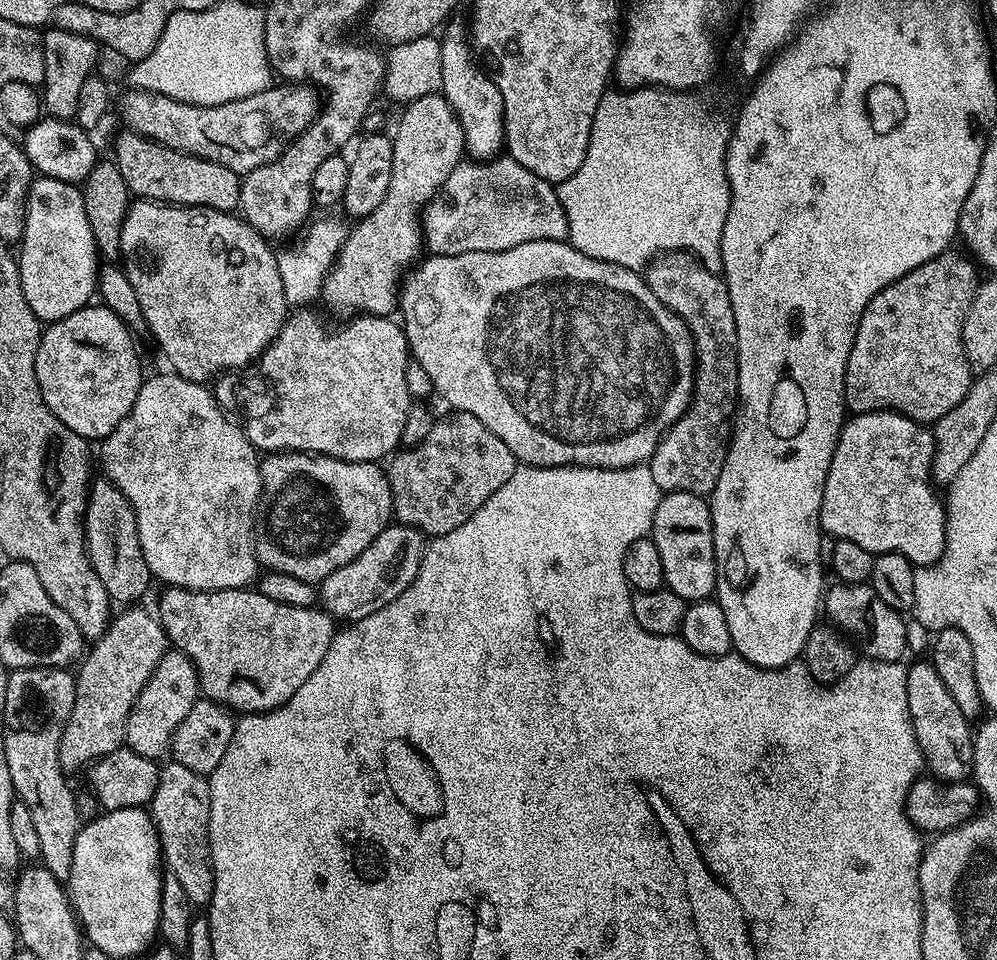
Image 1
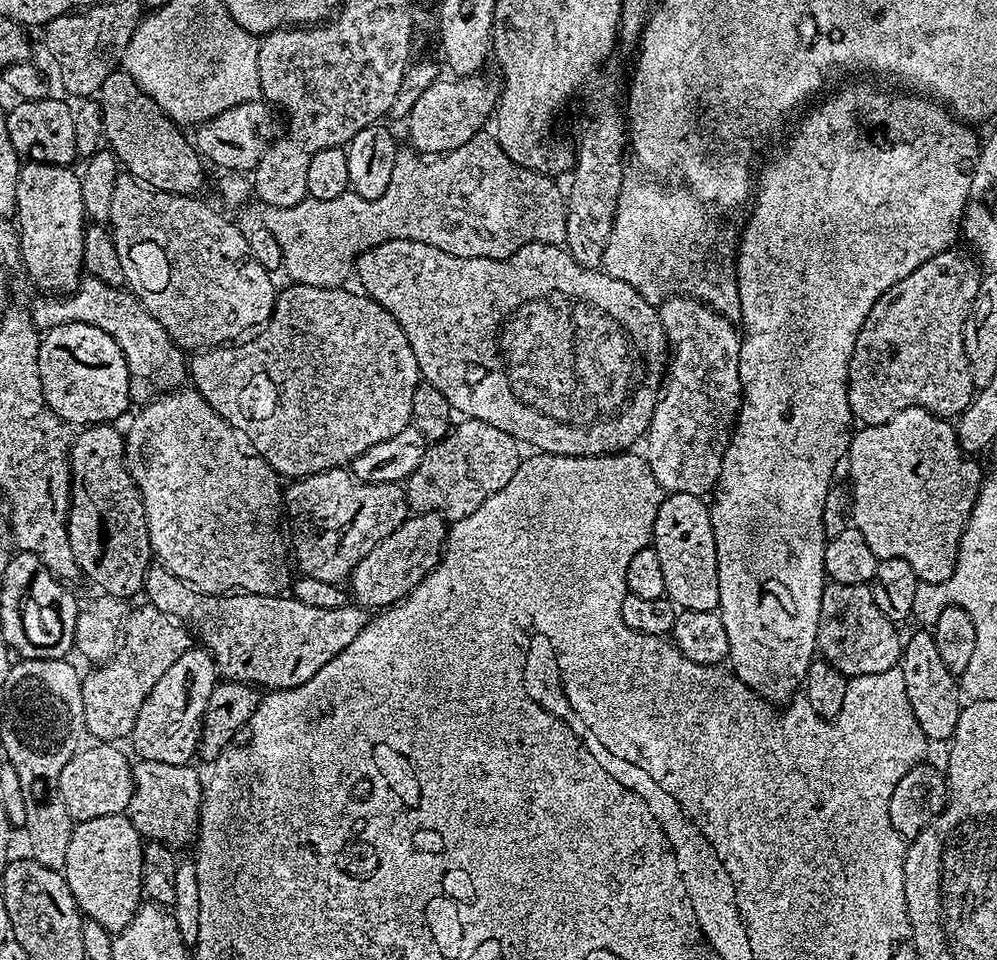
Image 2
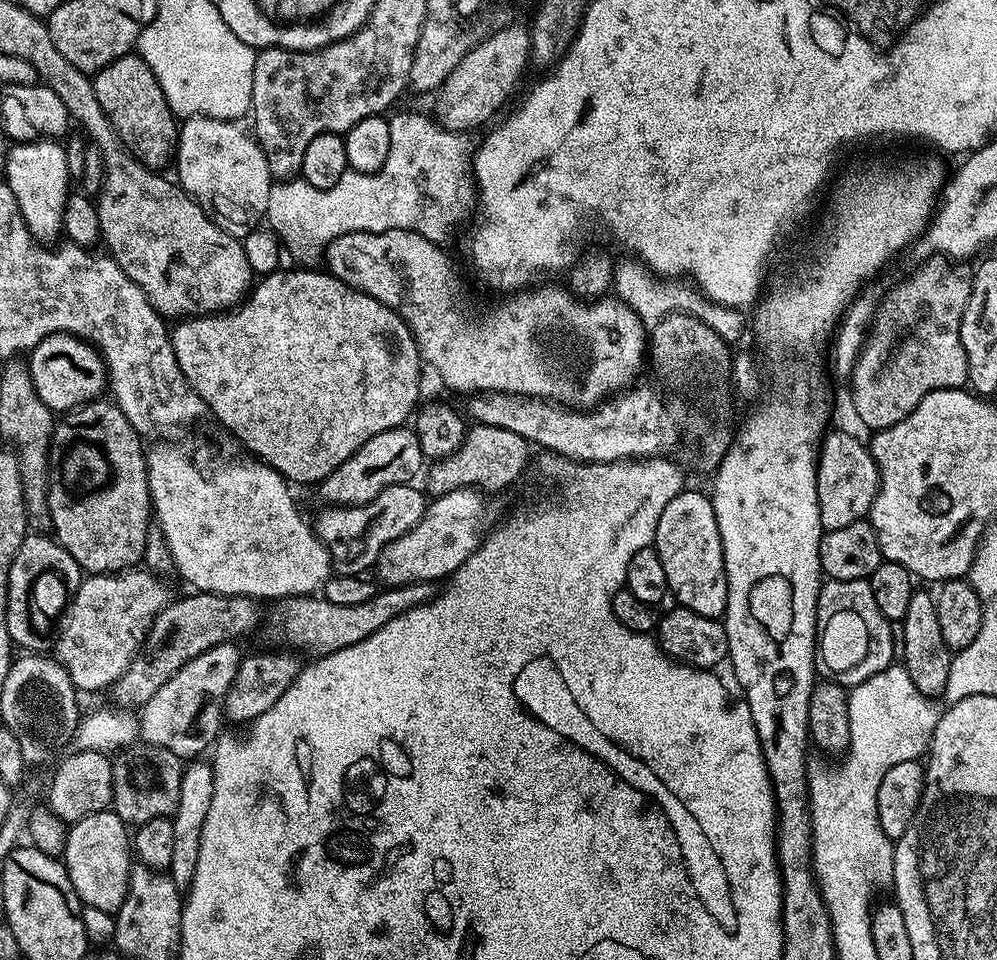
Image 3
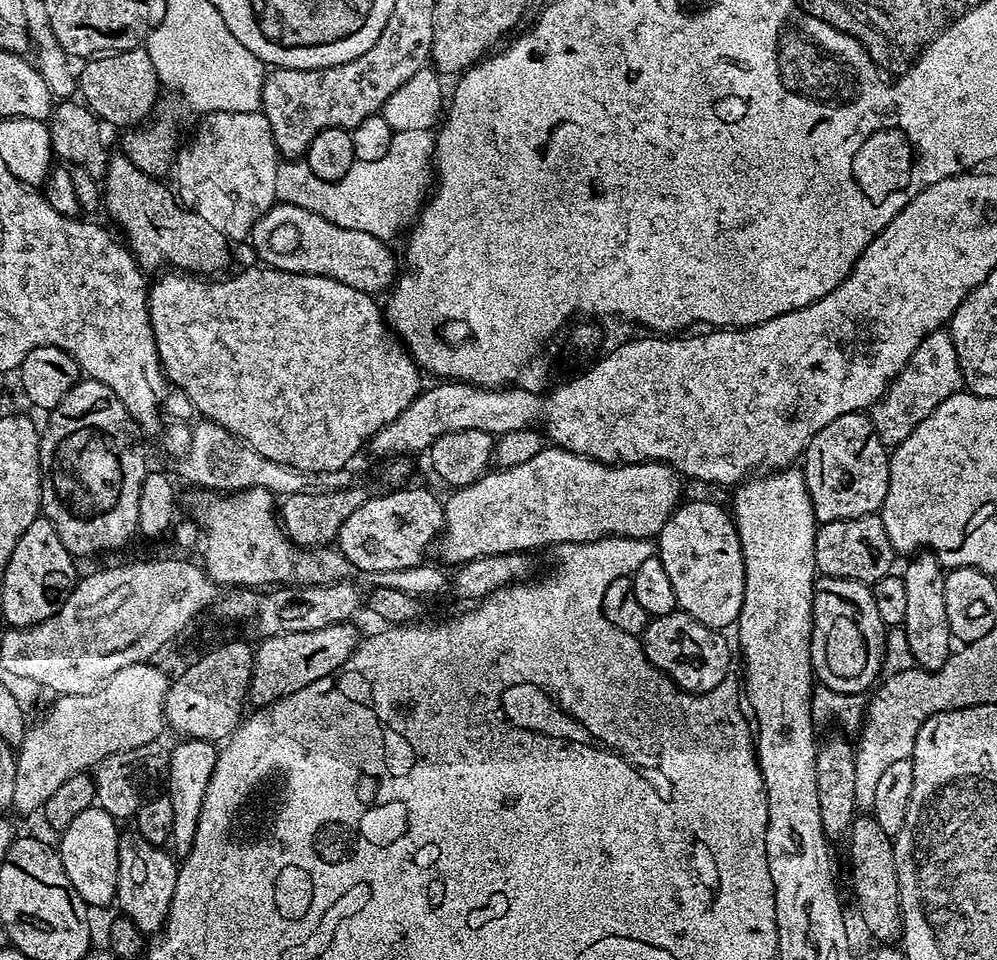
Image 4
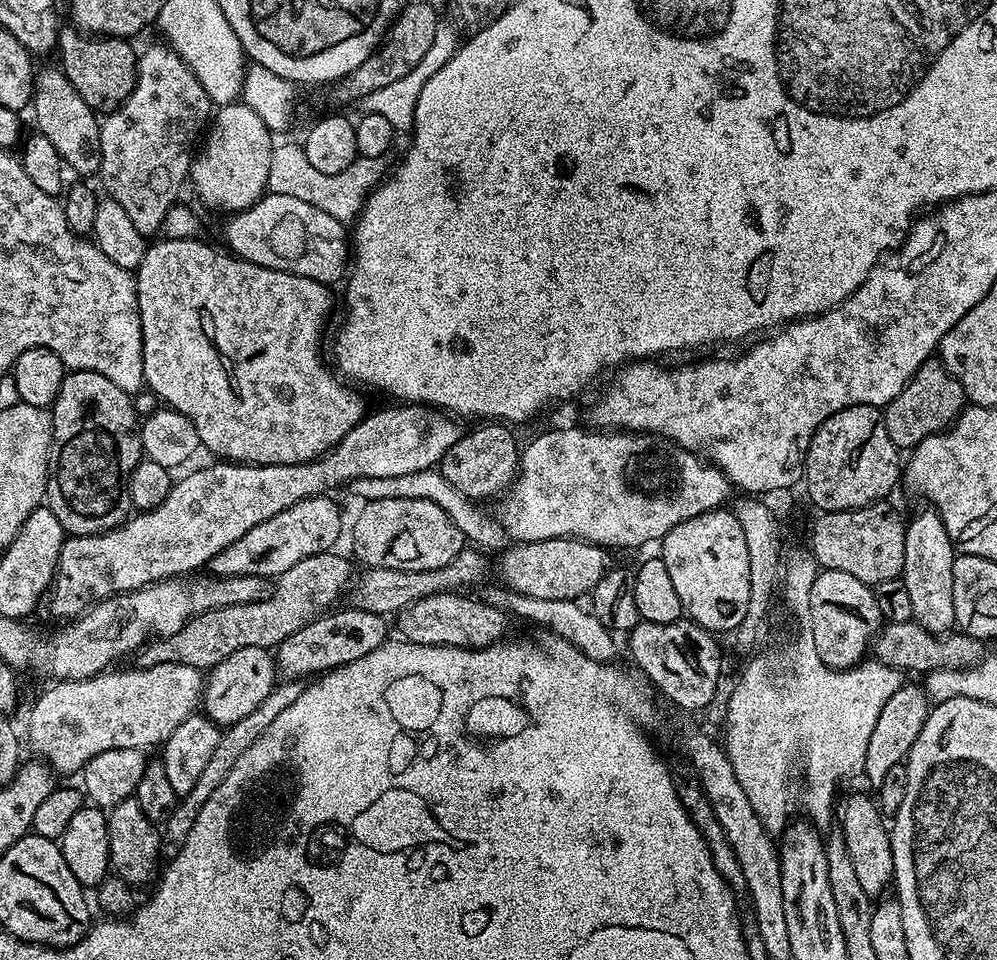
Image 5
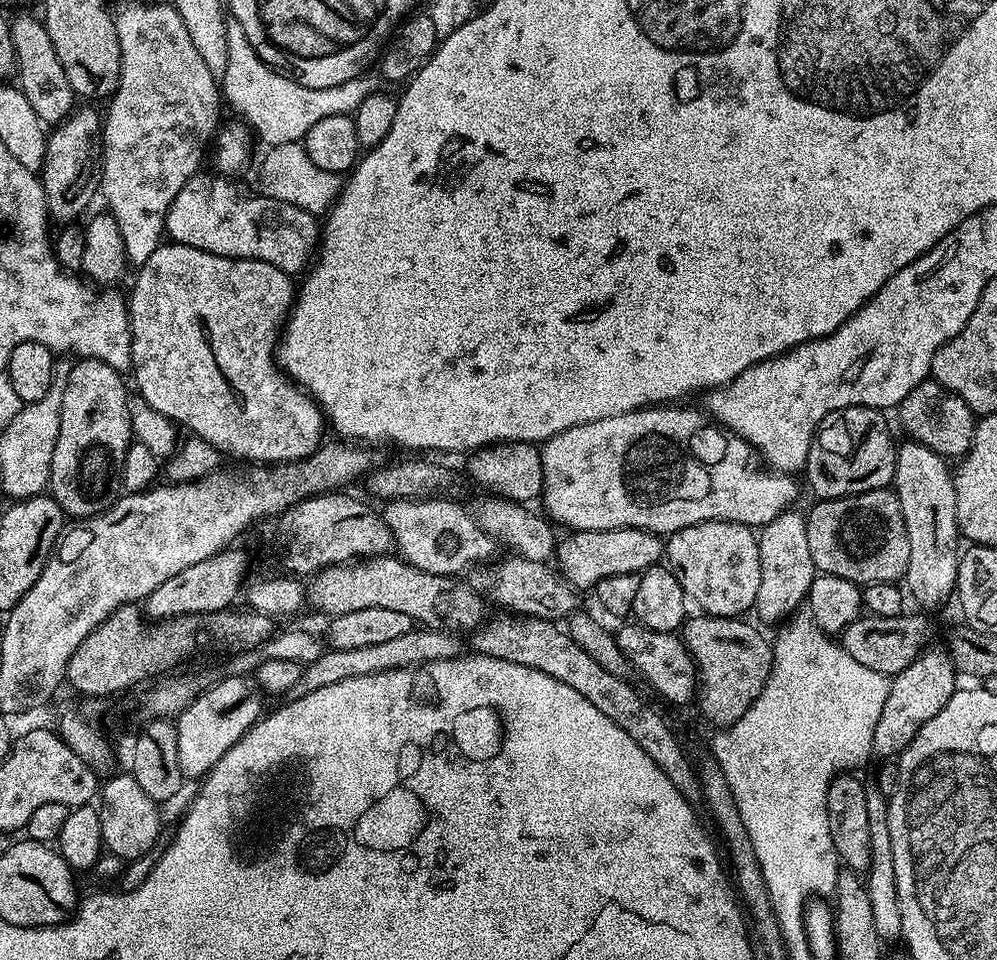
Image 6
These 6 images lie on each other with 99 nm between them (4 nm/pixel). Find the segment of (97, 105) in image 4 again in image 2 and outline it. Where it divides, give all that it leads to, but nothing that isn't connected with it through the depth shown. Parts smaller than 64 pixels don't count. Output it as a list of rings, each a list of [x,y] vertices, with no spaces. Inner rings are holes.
[[[117,70],[104,80],[98,93],[99,106],[104,115],[104,140],[116,155],[119,167],[133,180],[147,184],[156,192],[169,192],[179,196],[196,196],[204,184],[205,161],[196,150],[195,143],[183,136],[181,125],[164,111],[161,101],[144,93],[143,87],[128,72]]]

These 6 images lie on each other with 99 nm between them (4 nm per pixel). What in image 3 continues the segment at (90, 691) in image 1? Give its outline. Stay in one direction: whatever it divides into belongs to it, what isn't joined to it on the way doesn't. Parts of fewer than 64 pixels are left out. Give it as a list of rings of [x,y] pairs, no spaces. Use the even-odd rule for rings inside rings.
[[[196,592],[191,595],[184,596],[181,600],[173,599],[155,616],[140,651],[132,659],[132,665],[112,685],[110,695],[117,700],[113,701],[121,709],[139,709],[147,700],[154,698],[154,694],[158,694],[158,690],[163,684],[170,678],[174,678],[174,674],[178,674],[178,670],[182,670],[182,666],[186,666],[186,662],[198,658],[198,654],[219,644],[240,642],[243,636],[250,635],[259,624],[262,624],[262,616],[260,620],[261,605],[250,596],[219,596],[213,592]]]

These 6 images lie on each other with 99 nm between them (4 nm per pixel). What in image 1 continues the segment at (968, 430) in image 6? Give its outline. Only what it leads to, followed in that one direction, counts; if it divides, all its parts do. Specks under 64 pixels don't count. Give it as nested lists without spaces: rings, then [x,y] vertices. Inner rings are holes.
[[[955,250],[946,251],[874,294],[858,322],[854,346],[846,362],[844,403],[849,413],[903,412],[911,420],[928,426],[966,398],[974,373],[964,353],[962,326],[976,293],[978,275],[972,269],[973,261],[965,256],[959,256]]]

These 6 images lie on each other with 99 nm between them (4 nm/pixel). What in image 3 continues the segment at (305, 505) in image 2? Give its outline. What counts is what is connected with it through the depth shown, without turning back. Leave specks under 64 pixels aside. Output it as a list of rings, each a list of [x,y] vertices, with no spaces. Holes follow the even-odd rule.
[[[415,483],[390,486],[369,504],[354,508],[328,506],[314,520],[314,531],[326,546],[332,559],[332,570],[337,576],[358,576],[375,565],[386,545],[406,534],[417,524],[426,511],[425,493],[416,489]]]

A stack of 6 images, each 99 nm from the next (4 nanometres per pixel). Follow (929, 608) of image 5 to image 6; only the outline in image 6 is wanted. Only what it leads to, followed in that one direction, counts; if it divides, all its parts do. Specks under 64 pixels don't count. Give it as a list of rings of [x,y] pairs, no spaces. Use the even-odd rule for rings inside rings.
[[[907,442],[908,444],[901,443],[896,450],[896,478],[894,481],[894,491],[897,498],[900,500],[900,505],[902,506],[902,518],[906,522],[906,534],[910,538],[910,562],[908,563],[908,571],[906,573],[906,583],[907,591],[921,604],[924,608],[936,608],[939,604],[944,604],[956,591],[956,575],[958,574],[958,562],[960,561],[961,549],[956,548],[956,543],[961,543],[962,537],[960,534],[960,527],[956,521],[956,485],[954,483],[953,473],[950,468],[947,468],[945,457],[939,456],[934,450],[930,450],[926,446],[915,442]]]

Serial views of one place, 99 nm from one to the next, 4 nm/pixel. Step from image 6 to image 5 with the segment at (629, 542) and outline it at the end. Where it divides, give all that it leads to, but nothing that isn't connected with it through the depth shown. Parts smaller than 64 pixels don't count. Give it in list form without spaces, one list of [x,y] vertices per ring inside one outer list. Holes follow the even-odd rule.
[[[571,536],[516,542],[505,547],[499,556],[500,561],[494,564],[495,575],[496,572],[500,575],[499,583],[510,591],[534,599],[579,601],[580,596],[587,597],[592,593],[594,586],[598,586],[600,579],[610,570],[609,549],[589,540],[573,540]]]

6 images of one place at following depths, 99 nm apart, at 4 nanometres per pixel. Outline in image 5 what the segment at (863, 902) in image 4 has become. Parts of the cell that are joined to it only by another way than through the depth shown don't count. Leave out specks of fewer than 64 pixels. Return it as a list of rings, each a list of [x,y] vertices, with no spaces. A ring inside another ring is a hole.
[[[864,792],[850,793],[844,801],[842,799],[839,801],[838,827],[842,830],[842,838],[846,838],[846,851],[850,854],[862,890],[866,890],[866,894],[870,897],[883,897],[893,883],[896,867],[894,866],[890,828],[877,801],[871,795],[868,797]]]

